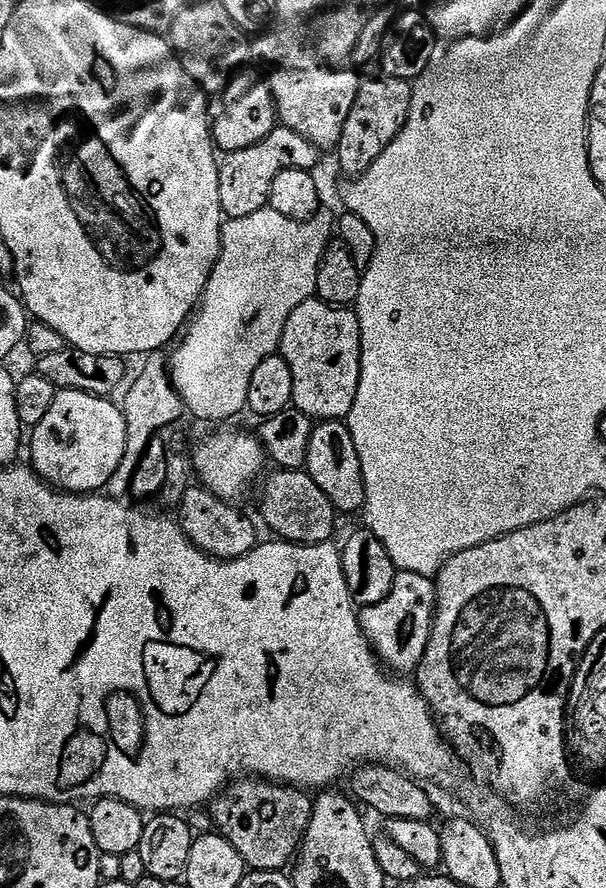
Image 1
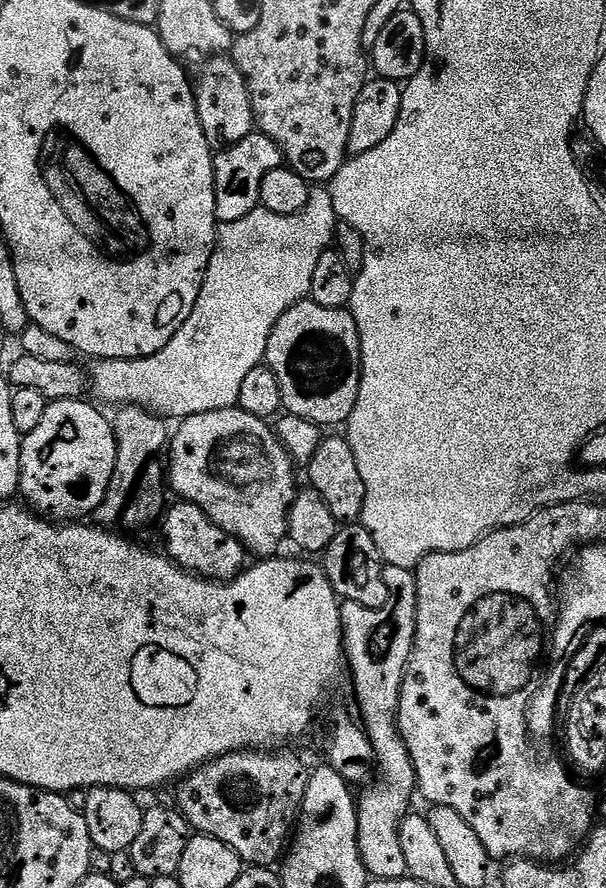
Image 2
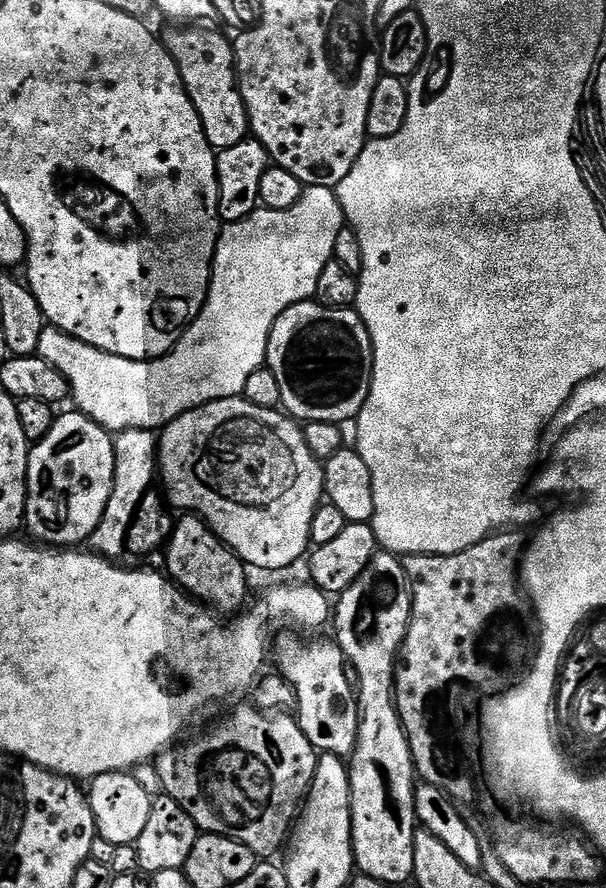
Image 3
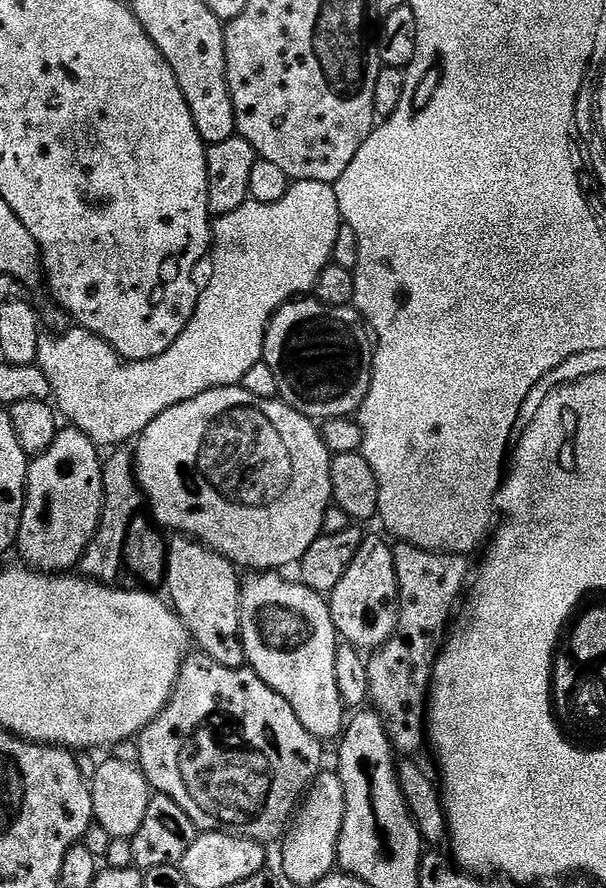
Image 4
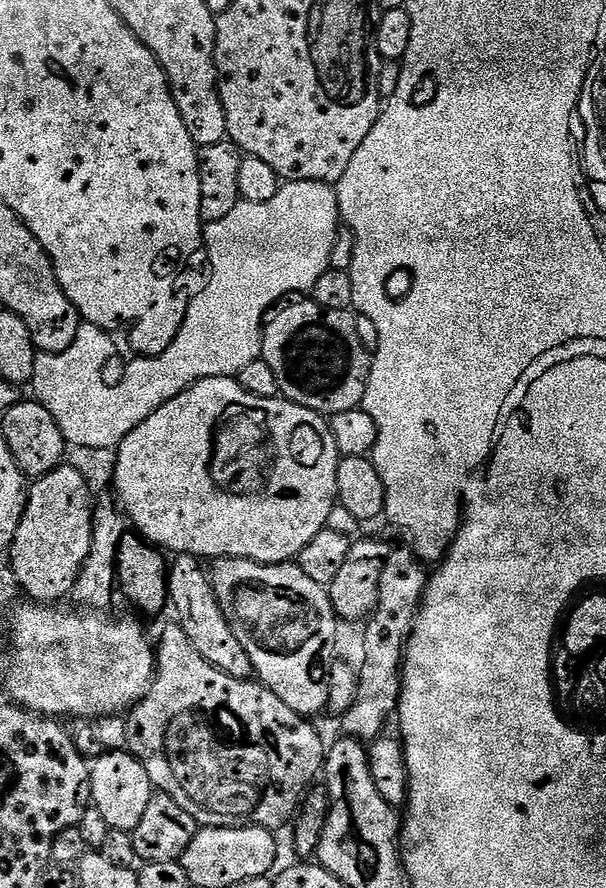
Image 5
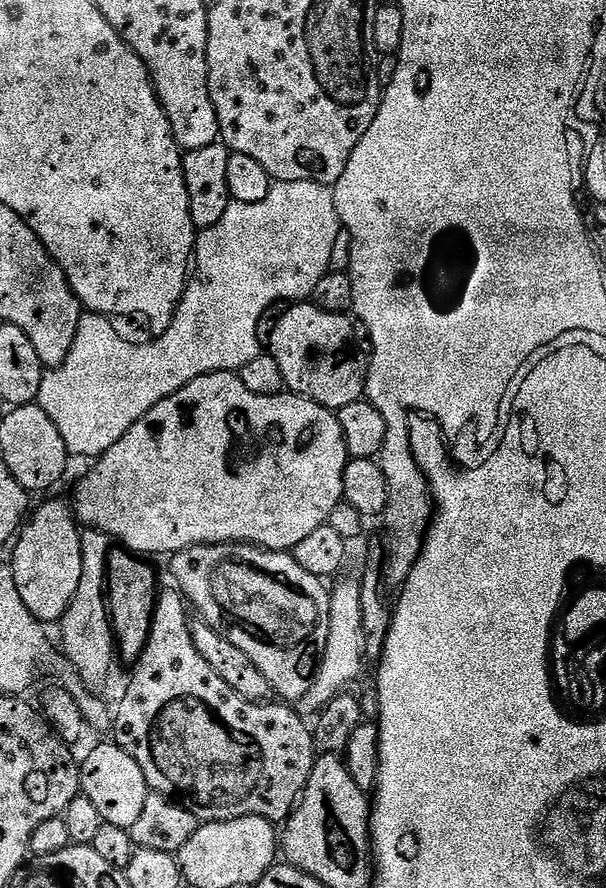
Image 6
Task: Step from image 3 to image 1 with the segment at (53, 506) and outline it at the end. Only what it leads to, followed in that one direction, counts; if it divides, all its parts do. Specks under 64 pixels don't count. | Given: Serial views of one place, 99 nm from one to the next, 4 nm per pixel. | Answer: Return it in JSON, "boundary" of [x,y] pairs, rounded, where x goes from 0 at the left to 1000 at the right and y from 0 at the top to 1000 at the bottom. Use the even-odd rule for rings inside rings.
{"boundary":[[[94,440],[89,457],[83,457],[76,471],[51,483],[53,519],[51,526],[66,535],[68,541],[84,545],[96,554],[120,556],[158,556],[177,551],[188,529],[201,525],[208,511],[208,471],[196,458],[185,456],[183,449],[168,446],[150,446],[140,441]]]}

